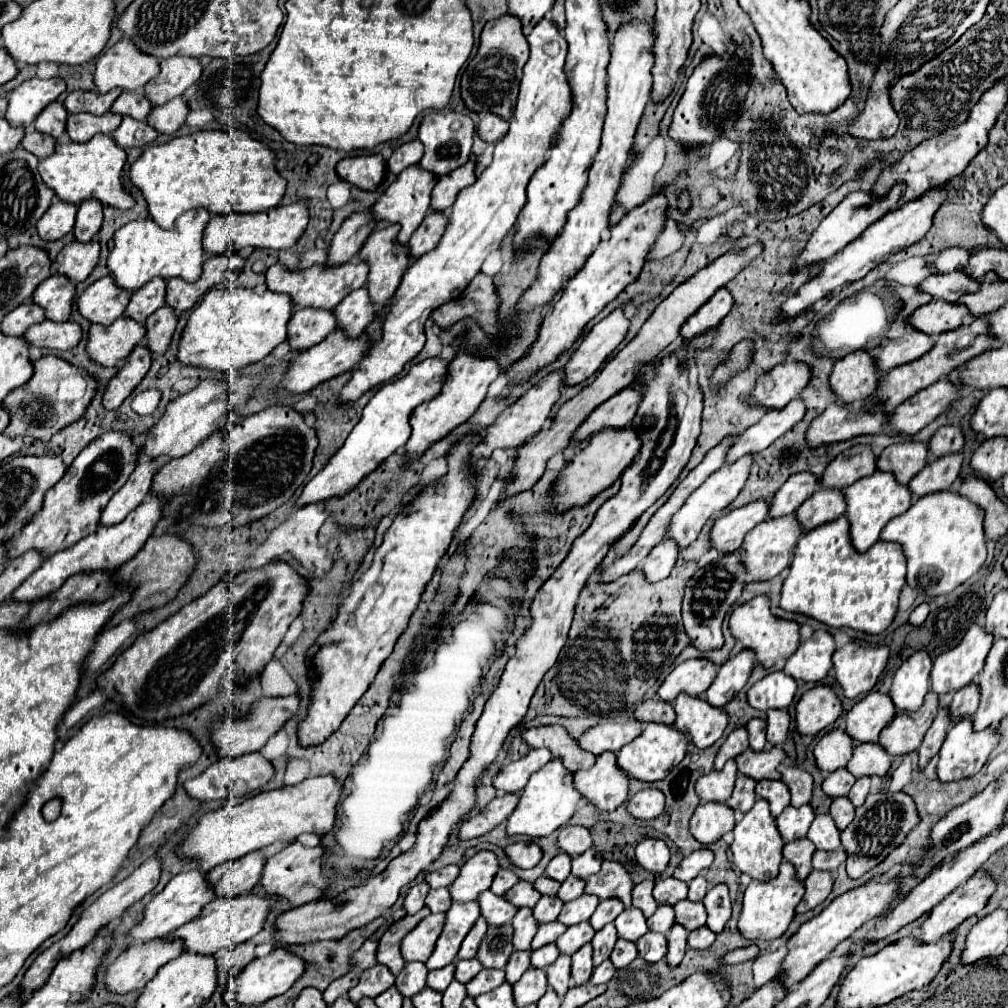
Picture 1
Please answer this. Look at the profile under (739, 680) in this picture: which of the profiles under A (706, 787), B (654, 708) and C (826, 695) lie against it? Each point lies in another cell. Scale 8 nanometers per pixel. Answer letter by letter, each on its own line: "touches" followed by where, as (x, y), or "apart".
A: apart
B: apart
C: apart

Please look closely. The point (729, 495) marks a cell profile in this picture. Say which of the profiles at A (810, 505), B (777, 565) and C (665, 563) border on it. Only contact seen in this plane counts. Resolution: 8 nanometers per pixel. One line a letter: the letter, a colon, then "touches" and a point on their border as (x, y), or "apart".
A: apart
B: apart
C: touches (674, 541)

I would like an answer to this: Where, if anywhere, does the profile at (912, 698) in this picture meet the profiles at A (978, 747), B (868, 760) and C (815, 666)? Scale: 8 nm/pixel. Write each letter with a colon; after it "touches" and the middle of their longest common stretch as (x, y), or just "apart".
A: apart
B: apart
C: apart

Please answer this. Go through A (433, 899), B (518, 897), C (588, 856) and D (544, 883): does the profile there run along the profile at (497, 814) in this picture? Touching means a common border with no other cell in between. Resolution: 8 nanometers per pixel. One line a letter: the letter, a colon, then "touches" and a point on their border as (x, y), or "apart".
A: apart
B: apart
C: apart
D: apart

